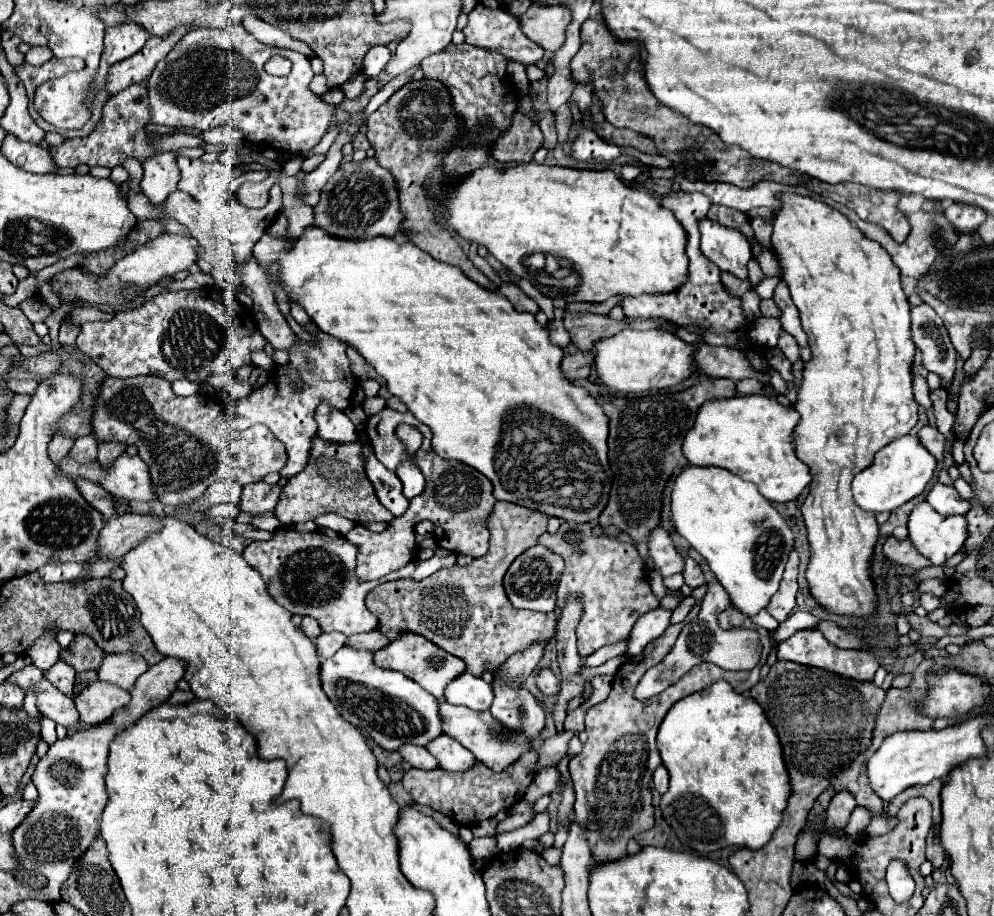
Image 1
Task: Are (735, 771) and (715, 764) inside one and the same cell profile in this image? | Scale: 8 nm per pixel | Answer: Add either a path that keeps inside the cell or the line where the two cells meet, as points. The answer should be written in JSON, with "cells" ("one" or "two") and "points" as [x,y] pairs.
{"cells":"one","points":[[725,766]]}

